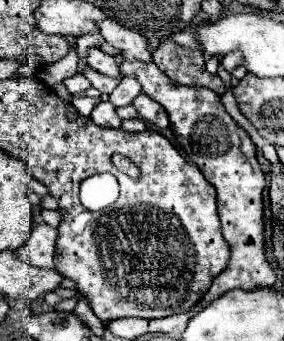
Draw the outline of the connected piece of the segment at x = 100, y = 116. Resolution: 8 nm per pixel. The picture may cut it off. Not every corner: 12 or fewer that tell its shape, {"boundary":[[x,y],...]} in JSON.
{"boundary":[[99,103],[91,111],[91,119],[99,127],[119,129],[121,119],[115,107]]}

